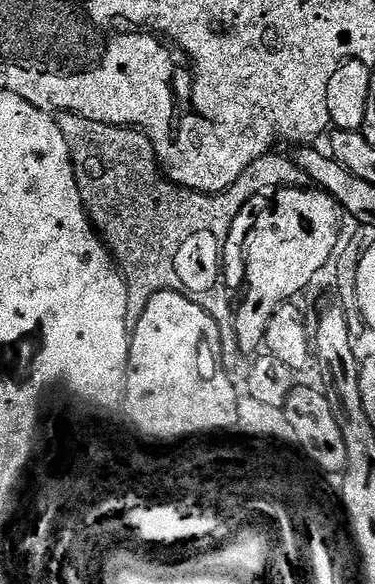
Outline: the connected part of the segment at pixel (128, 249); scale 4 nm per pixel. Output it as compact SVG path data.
M58 112L55 117L63 135L69 140L73 163L79 178L81 196L87 202L89 219L110 252L116 255L125 285L129 289L129 320L136 323L150 299L164 289L185 290L195 294L218 284L217 256L221 253L222 232L227 225L236 226L243 207L259 193L284 187L305 187L310 184L296 160L268 153L252 162L232 186L220 194L196 193L184 189L165 176L157 161L149 134L136 127L99 123L78 113Z

